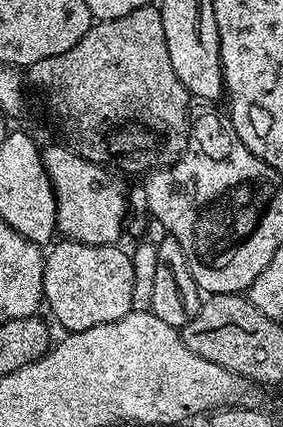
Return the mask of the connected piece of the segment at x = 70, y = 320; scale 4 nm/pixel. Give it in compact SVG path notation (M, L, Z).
M60 241L44 256L44 303L52 315L65 328L65 332L94 329L94 325L106 325L130 314L134 301L134 265L132 256L120 245L99 247L89 243Z

